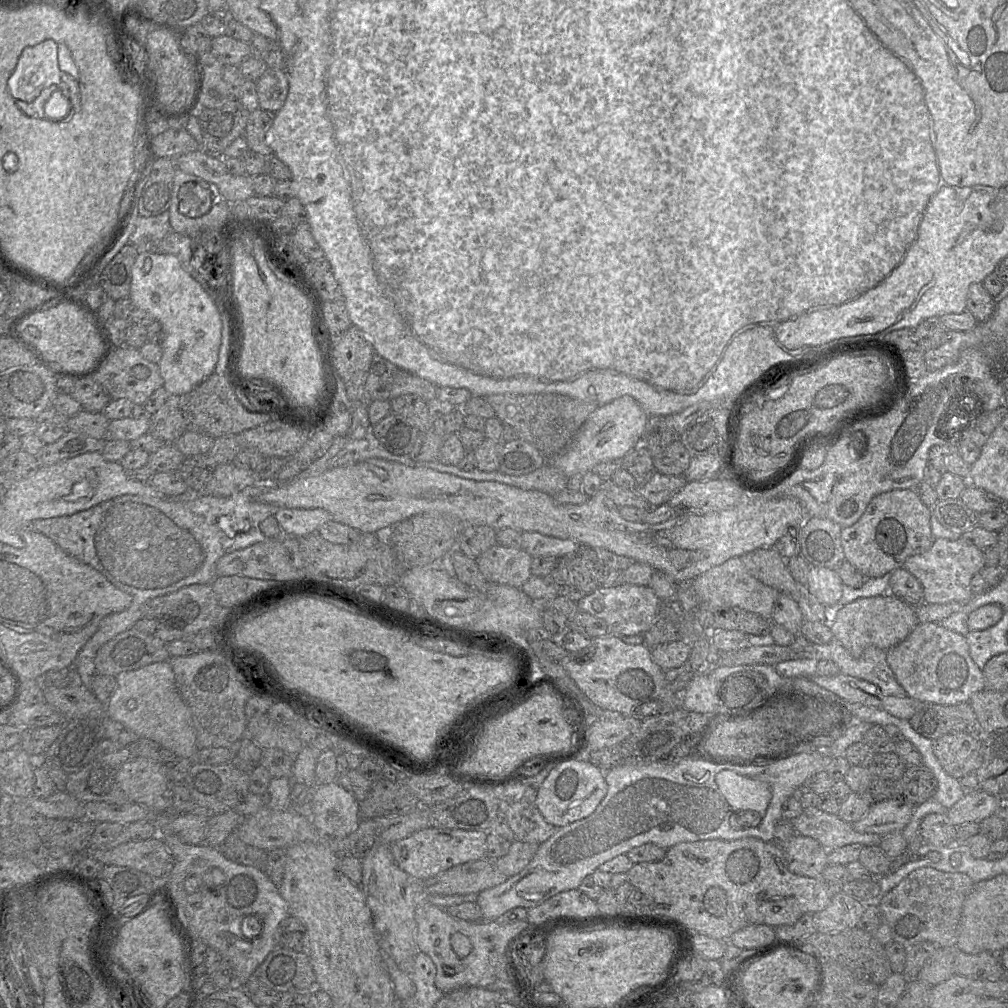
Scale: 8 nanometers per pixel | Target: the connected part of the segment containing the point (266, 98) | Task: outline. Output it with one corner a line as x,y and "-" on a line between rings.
267,68
255,82
259,108
276,113
288,95
288,80
283,69

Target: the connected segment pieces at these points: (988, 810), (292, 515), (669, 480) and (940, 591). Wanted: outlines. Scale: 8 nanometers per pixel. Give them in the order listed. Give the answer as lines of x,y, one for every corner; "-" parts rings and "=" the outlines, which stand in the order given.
981,790
964,795
947,810
947,818
958,826
969,822
980,823
983,819
995,814
997,799
=
276,508
274,516
283,535
302,537
316,533
332,516
322,508
=
655,472
643,485
636,485
636,491
651,507
666,503
687,483
684,475
665,475
=
936,538
927,551
908,557
902,567
920,581
924,603
942,604
968,602
973,597
970,589
971,579
980,573
984,566
984,550
961,538
958,540

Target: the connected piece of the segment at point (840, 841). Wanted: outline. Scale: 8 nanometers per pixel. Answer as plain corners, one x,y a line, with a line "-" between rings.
806,807
803,812
790,821
795,832
817,840
827,850
834,850
853,842
864,842
871,846
875,833
860,833
852,824
843,821
838,815
830,814
817,807

